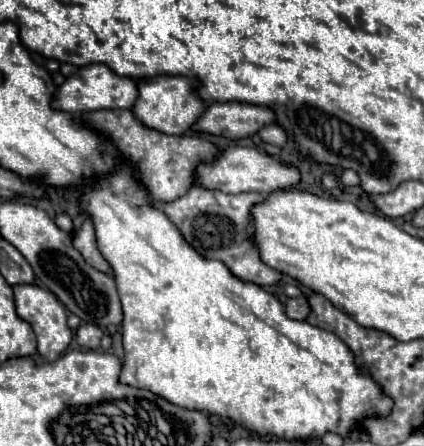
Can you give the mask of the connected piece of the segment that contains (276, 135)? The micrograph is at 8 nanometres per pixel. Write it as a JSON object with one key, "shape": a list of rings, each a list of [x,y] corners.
{"shape":[[[266,125],[266,127],[262,127],[262,129],[258,131],[258,135],[260,135],[260,139],[262,139],[264,143],[276,145],[276,147],[284,147],[284,143],[286,143],[286,133],[284,133],[284,129],[280,129],[278,125]]]}

